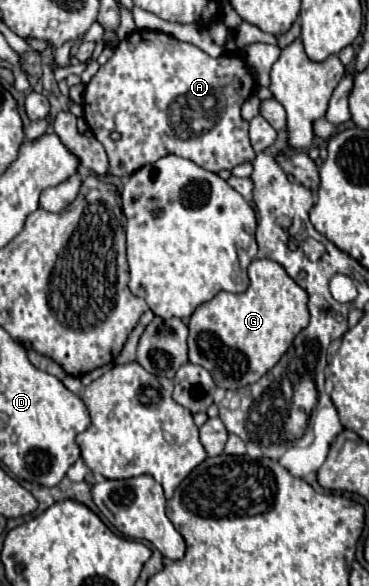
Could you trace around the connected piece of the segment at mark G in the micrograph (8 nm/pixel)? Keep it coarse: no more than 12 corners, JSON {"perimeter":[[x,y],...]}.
{"perimeter":[[274,260],[190,318],[188,358],[246,388],[308,326],[308,294]]}

